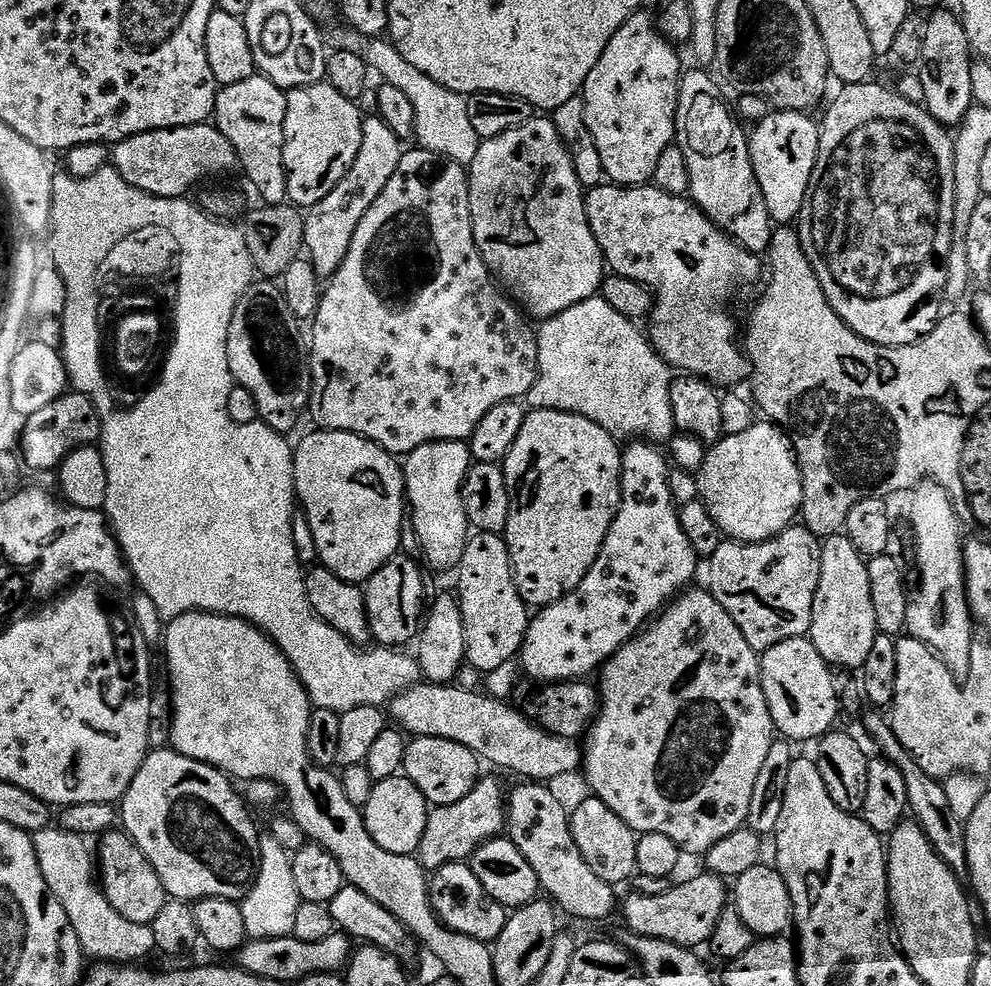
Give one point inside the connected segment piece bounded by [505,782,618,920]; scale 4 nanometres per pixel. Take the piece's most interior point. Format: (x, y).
(535, 821)

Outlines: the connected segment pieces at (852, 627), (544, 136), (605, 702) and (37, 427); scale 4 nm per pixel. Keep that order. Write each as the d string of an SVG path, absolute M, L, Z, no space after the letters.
M847 535L827 537L820 550L820 577L818 590L814 594L810 633L812 644L830 666L859 670L870 655L877 634L874 602L870 598L868 560L860 555Z
M536 114L533 115L531 120L522 122L522 126L514 126L514 130L506 130L506 134L498 134L498 138L481 140L478 154L474 154L474 162L467 165L466 171L468 174L468 189L470 190L470 214L472 215L474 242L486 262L488 271L511 293L515 303L529 317L537 316L537 321L546 321L580 302L595 297L599 293L600 286L606 279L604 255L590 230L590 222L584 205L586 190L578 182L578 174L572 165L572 155L568 153L568 145L564 143L563 138L558 134L552 119L544 114Z
M700 587L701 589L695 588L681 592L663 612L659 613L633 640L621 646L599 669L598 711L595 720L592 721L582 740L582 773L588 780L591 795L597 796L602 802L606 802L606 806L610 806L610 810L614 810L614 814L618 814L618 818L622 818L622 822L626 822L626 826L633 828L637 834L666 834L666 838L670 838L670 842L674 842L680 847L681 853L700 852L700 854L707 854L718 842L722 842L722 838L726 838L726 834L734 834L734 830L747 825L750 797L754 794L754 782L758 778L758 773L762 771L762 762L766 762L766 754L770 754L770 746L774 742L777 731L776 724L770 718L770 706L766 706L766 694L760 685L760 656L750 646L750 642L746 642L746 638L742 638L742 630L738 630L738 626L734 626L734 618L730 618L730 614L726 614L726 610L722 610L722 606L712 596L711 592L703 587Z
M75 390L66 392L28 416L23 424L20 454L25 465L34 470L55 471L71 451L77 447L93 445L100 439L101 422L97 408L85 395Z

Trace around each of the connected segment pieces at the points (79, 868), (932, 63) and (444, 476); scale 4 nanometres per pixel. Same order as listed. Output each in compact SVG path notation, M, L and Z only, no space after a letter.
M49 826L33 833L35 857L42 878L66 913L85 957L92 962L136 964L156 949L151 925L130 922L114 910L97 886L94 877L94 854L83 837L59 826Z
M937 11L922 28L924 45L920 60L920 88L928 95L926 107L934 119L948 126L959 125L970 107L970 82L968 65L970 63L970 45L968 35L959 15Z
M439 440L418 446L403 461L410 528L416 531L416 540L432 568L455 569L468 545L470 525L462 506L462 482L473 463L471 447L463 440Z

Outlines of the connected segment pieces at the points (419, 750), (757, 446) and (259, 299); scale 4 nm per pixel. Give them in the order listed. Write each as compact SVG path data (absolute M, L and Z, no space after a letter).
M417 736L408 740L403 775L407 776L410 782L414 782L418 790L422 790L429 805L441 808L459 802L460 799L466 798L466 794L470 794L470 790L474 790L474 786L482 778L480 767L480 757L458 742L450 742L450 738Z
M771 422L754 423L750 430L742 434L724 436L717 444L711 445L707 452L708 457L701 462L700 472L696 476L699 500L704 503L706 510L710 510L710 518L714 518L725 537L745 544L757 544L793 527L795 520L792 519L801 515L800 507L804 501L800 464L796 461L791 439L777 425Z
M268 278L257 279L238 298L238 306L234 310L234 318L230 322L228 331L228 361L232 371L233 381L239 387L250 390L254 402L258 402L260 420L269 424L275 432L289 434L300 424L300 419L305 419L312 399L312 369L310 356L306 351L306 336L300 333L301 321L286 306L281 285Z

